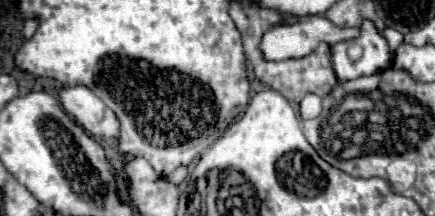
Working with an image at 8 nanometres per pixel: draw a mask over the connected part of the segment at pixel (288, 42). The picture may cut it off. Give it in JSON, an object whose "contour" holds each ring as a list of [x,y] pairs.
{"contour":[[[309,16],[297,24],[287,24],[287,26],[275,26],[269,30],[263,40],[261,40],[261,52],[267,60],[287,60],[287,58],[303,58],[309,52],[315,50],[319,42],[327,42],[329,46],[343,42],[343,40],[353,40],[359,36],[359,28],[337,28],[333,22],[329,22],[325,16]]]}

